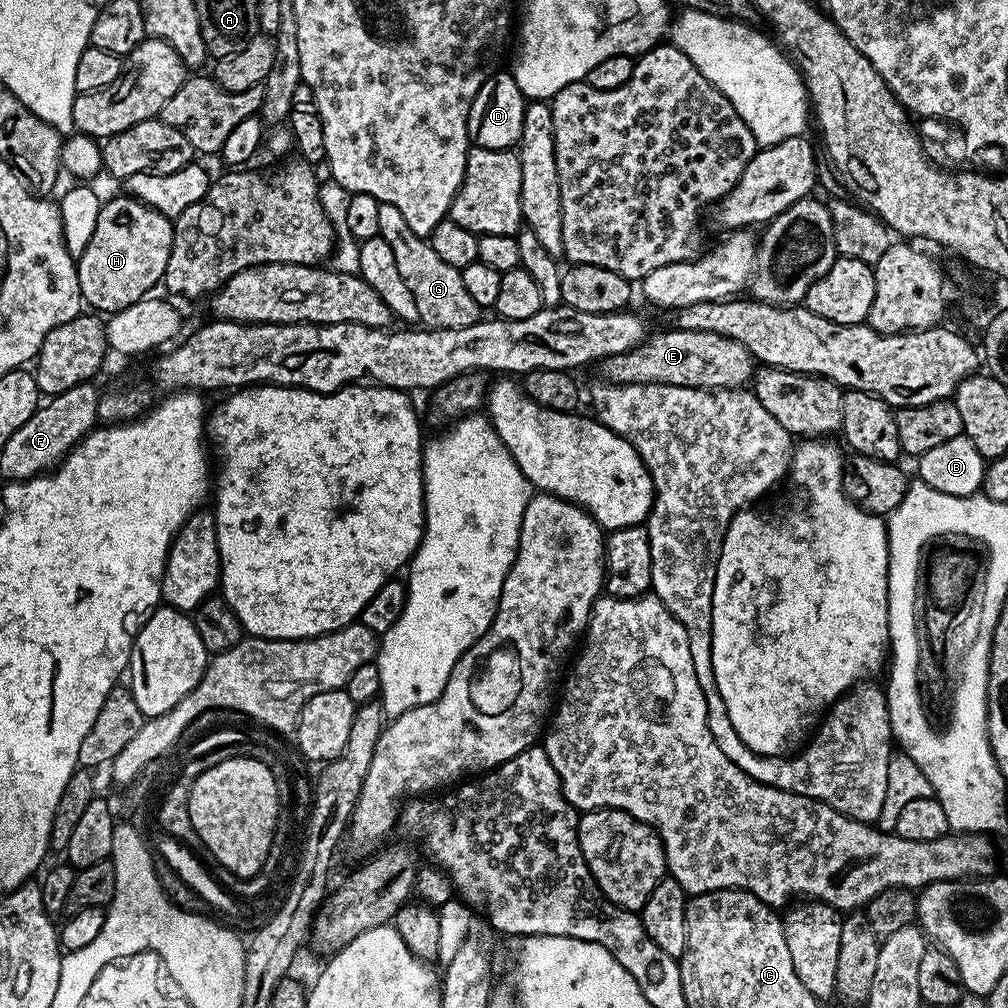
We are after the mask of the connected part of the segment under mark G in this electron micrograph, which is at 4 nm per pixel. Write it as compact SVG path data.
M381 204L378 210L378 230L390 250L394 250L394 262L398 262L402 282L406 282L410 294L414 294L421 325L431 329L462 330L462 326L474 326L482 319L482 309L466 291L460 269L450 266L450 262L442 262L442 258L438 258L438 254L434 254L434 250L428 245L427 239L414 234L406 218L402 218L402 213L394 206Z

